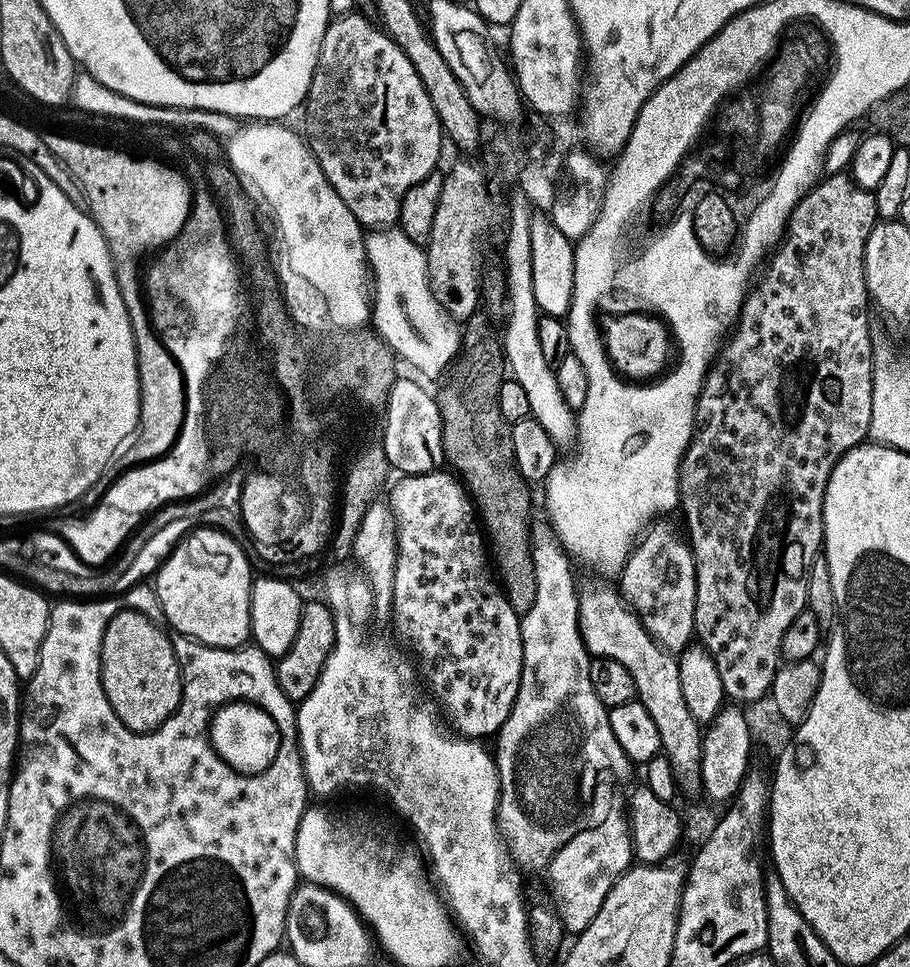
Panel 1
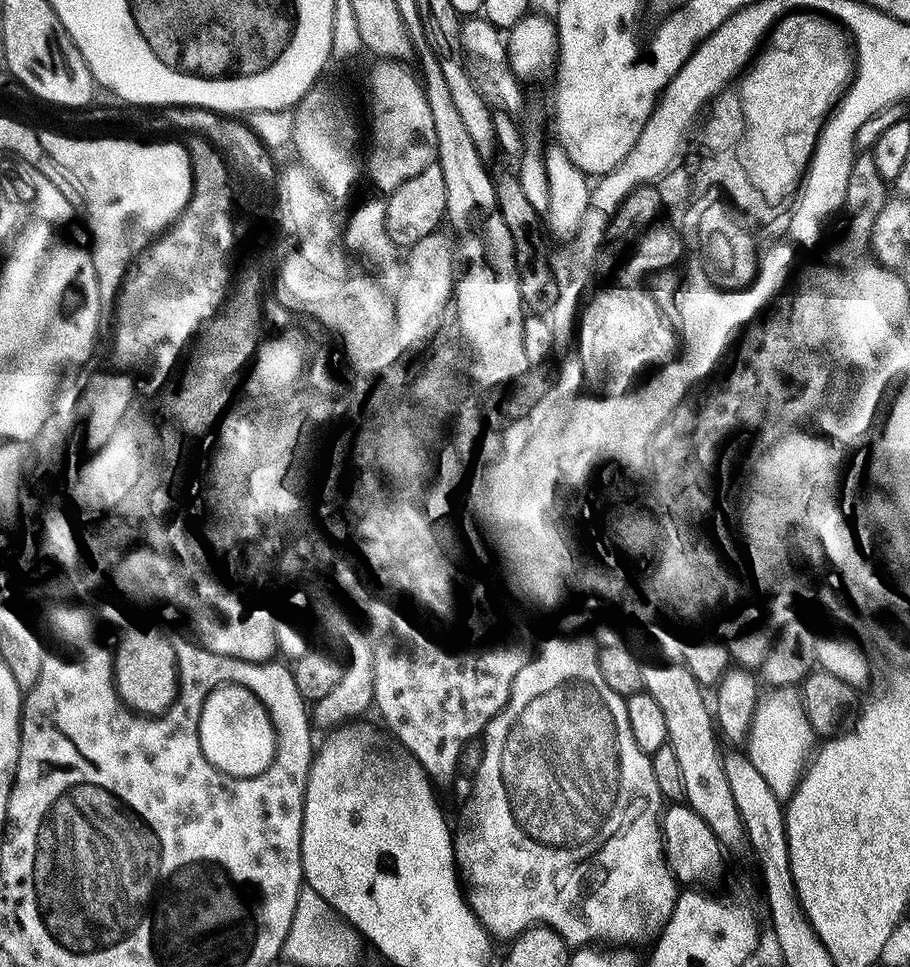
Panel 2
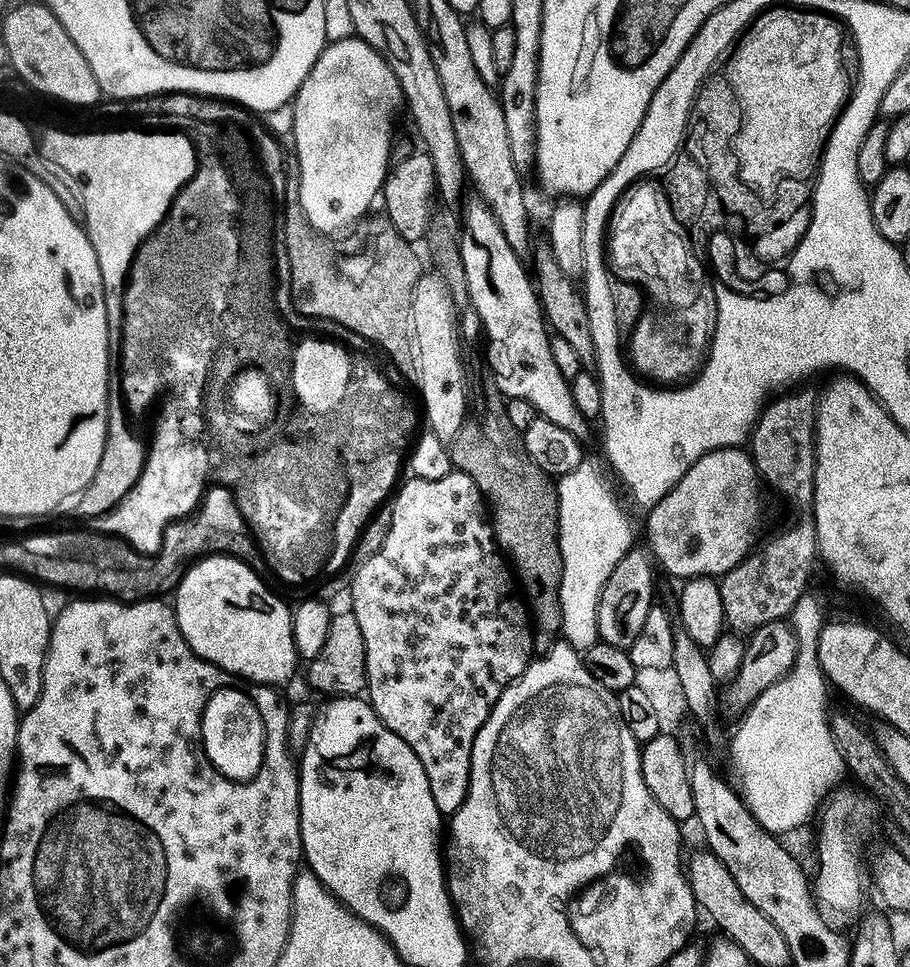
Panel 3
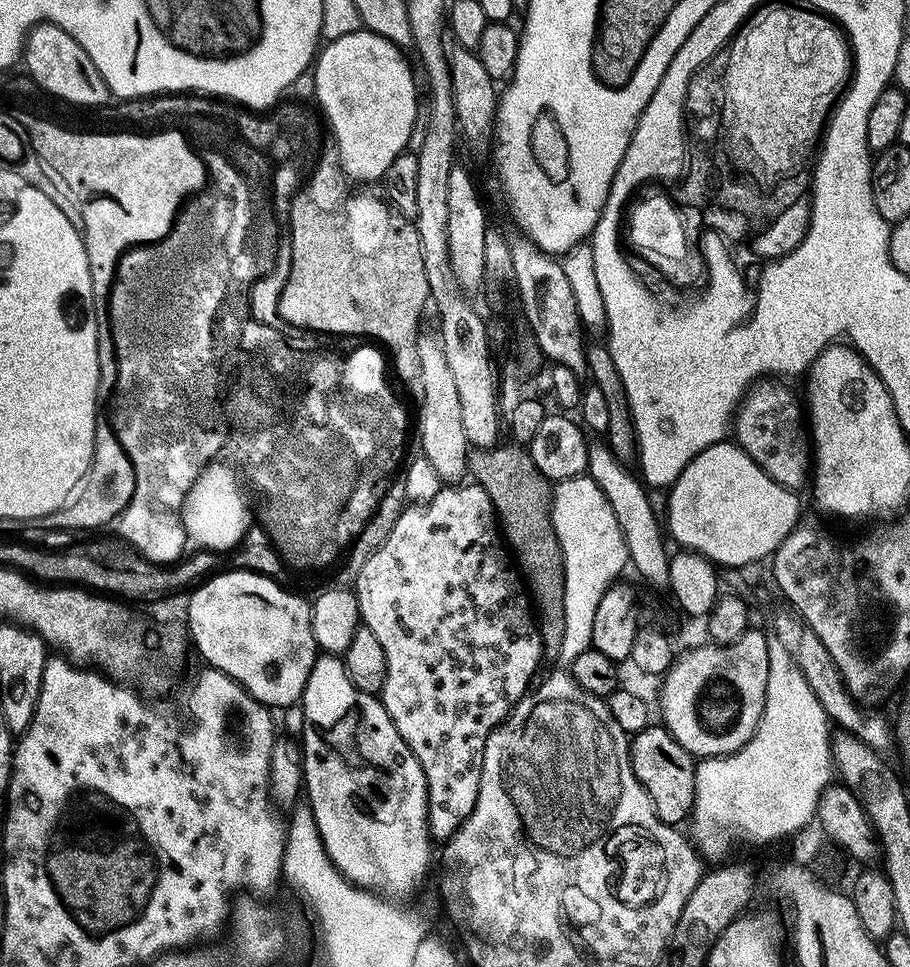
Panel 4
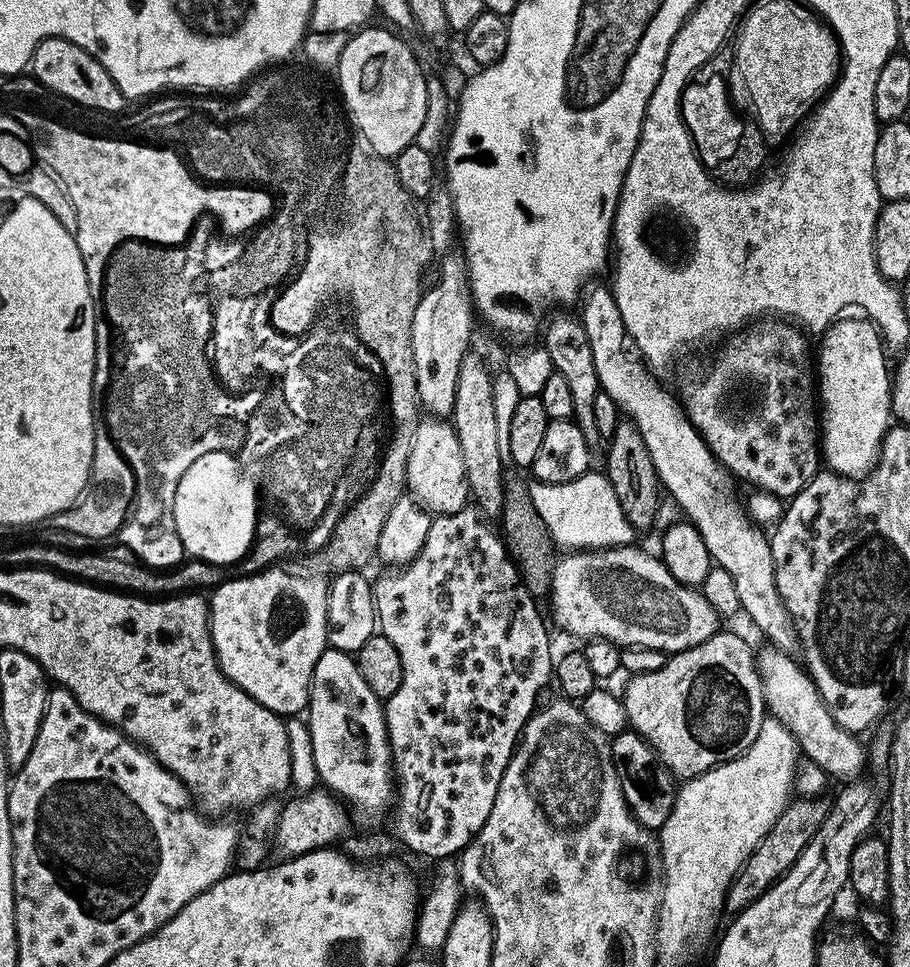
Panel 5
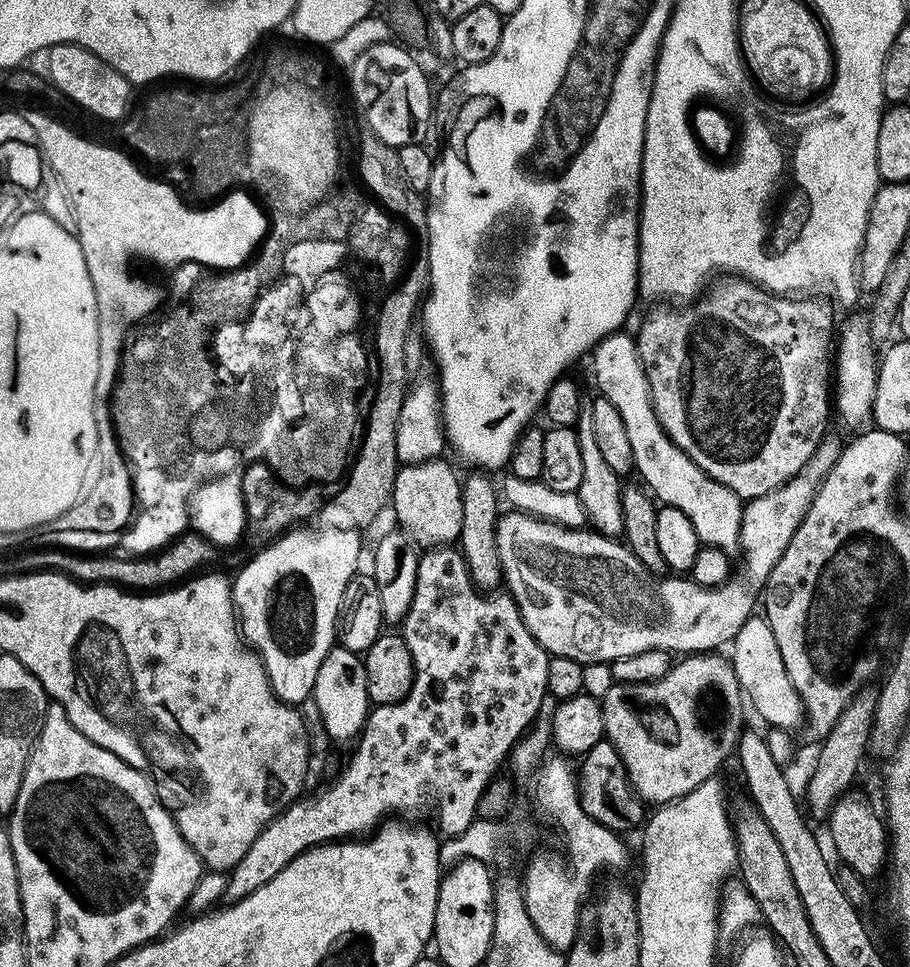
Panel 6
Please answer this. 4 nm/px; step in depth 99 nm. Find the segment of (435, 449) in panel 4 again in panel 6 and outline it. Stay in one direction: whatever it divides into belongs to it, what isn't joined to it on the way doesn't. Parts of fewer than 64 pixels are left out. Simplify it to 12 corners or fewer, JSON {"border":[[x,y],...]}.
{"border":[[444,458],[396,473],[391,511],[420,550],[460,539],[462,480]]}

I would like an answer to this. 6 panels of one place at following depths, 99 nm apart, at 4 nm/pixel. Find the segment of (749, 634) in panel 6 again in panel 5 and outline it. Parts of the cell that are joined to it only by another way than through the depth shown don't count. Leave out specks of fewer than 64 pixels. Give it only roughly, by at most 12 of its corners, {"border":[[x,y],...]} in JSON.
{"border":[[759,649],[767,711],[807,761],[857,779],[867,753],[834,722],[807,671]]}

